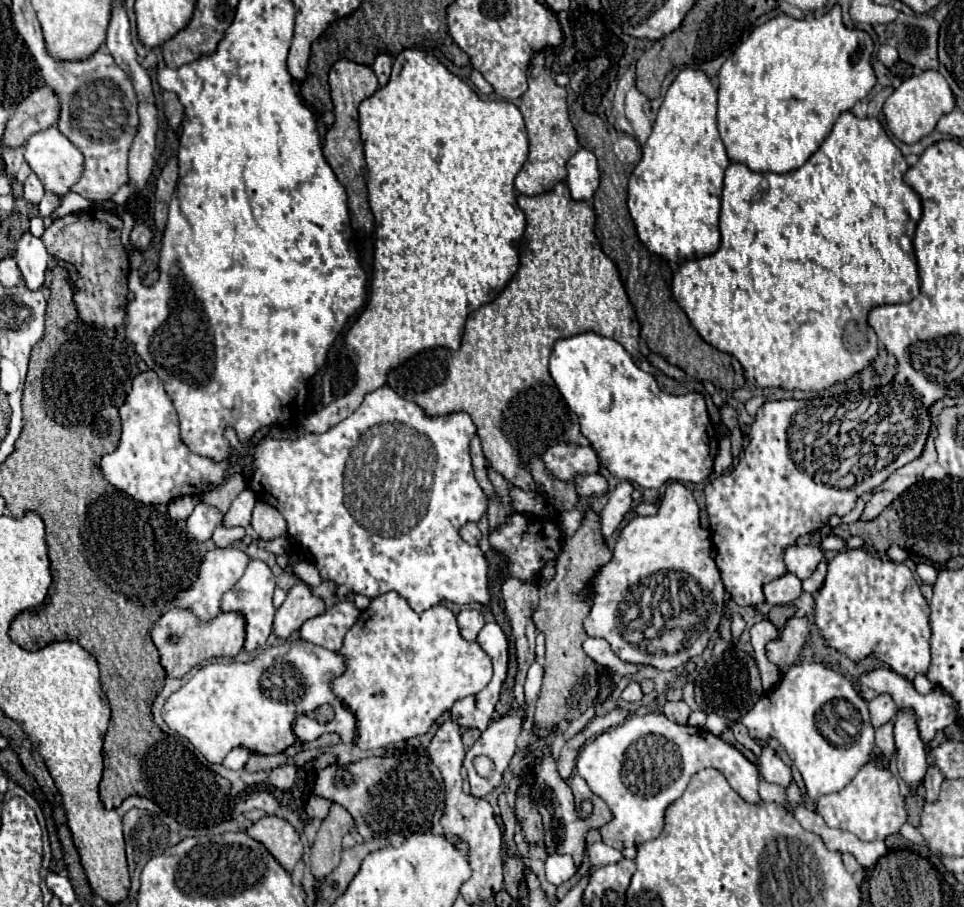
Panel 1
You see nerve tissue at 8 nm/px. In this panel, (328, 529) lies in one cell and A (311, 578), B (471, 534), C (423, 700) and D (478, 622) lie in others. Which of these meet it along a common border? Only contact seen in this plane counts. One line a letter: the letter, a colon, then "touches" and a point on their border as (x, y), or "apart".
A: touches (317, 570)
B: touches (463, 538)
C: touches (406, 601)
D: touches (471, 605)

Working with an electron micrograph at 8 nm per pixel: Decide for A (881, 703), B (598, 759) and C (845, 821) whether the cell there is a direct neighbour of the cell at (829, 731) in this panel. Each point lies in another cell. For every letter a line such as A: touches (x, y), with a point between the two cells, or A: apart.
A: touches (869, 716)
B: touches (711, 732)
C: touches (845, 785)

